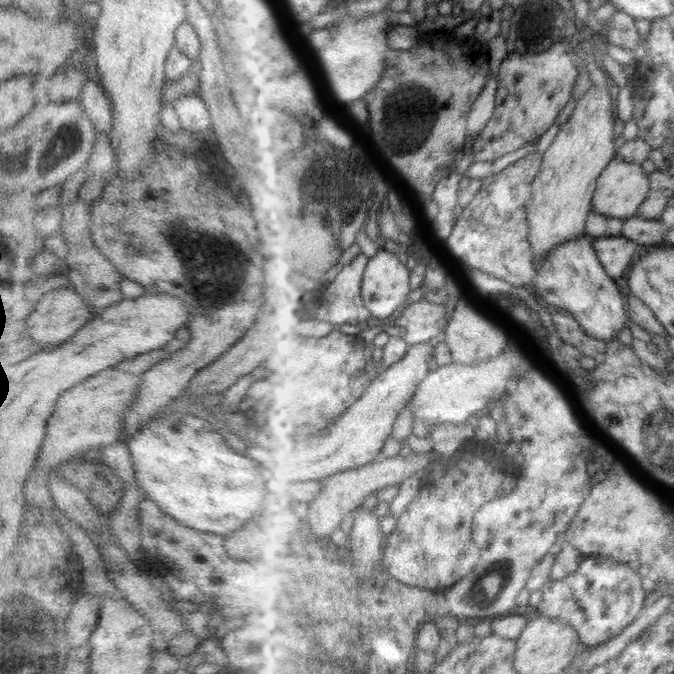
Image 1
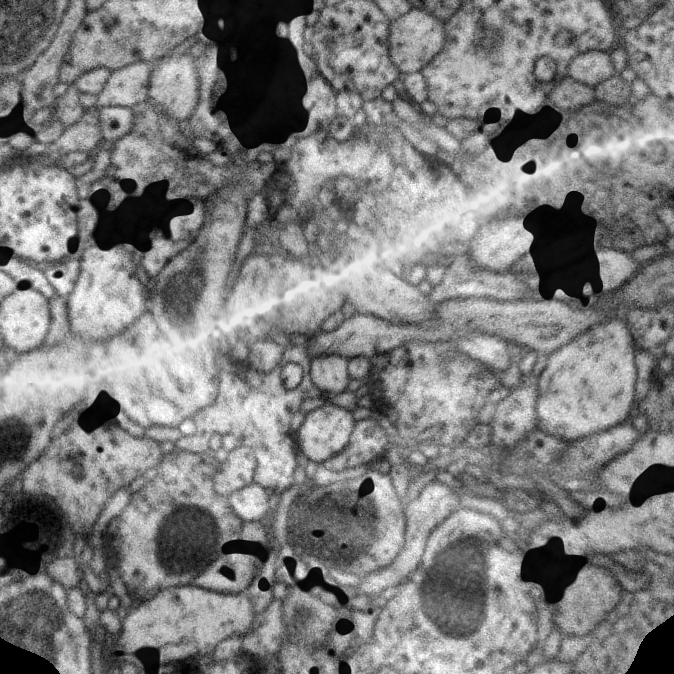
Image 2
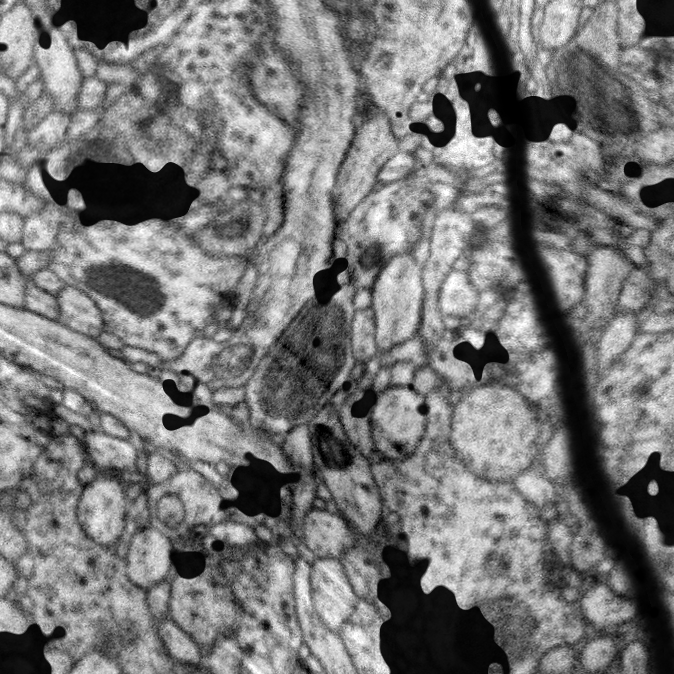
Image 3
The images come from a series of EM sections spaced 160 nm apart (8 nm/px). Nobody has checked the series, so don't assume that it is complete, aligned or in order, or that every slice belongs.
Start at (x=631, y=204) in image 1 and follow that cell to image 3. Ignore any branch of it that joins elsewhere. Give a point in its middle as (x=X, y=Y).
(x=100, y=510)

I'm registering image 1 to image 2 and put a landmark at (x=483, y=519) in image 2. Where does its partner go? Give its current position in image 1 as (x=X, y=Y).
(x=216, y=328)

